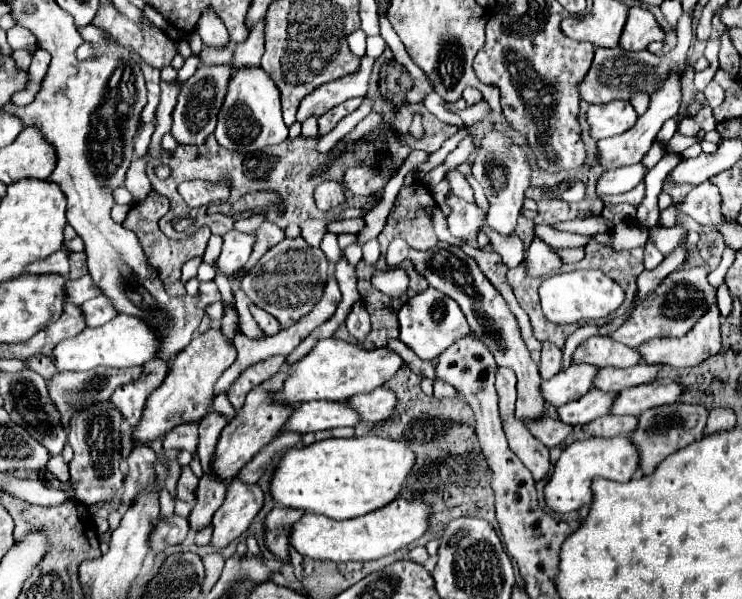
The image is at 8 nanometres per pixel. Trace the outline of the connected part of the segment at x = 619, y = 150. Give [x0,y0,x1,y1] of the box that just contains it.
[597,70,683,170]

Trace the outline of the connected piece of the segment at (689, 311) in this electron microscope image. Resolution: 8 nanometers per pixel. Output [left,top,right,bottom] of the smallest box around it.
[609,266,717,346]

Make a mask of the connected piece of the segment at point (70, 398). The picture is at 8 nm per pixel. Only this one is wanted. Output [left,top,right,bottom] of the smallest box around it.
[49,366,141,428]

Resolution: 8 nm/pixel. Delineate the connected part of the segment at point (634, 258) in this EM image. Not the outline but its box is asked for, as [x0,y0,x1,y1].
[575,240,643,308]

